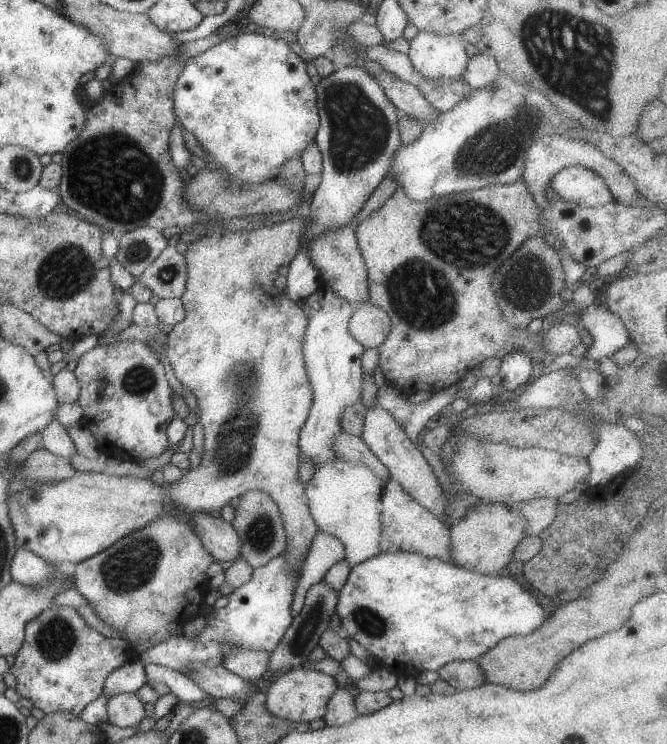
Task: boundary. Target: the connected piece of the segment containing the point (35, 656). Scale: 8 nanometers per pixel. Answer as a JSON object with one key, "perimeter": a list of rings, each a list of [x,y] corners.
{"perimeter":[[[51,605],[25,623],[23,642],[14,654],[9,672],[16,680],[16,693],[21,698],[30,700],[32,706],[39,708],[44,715],[57,711],[79,715],[91,700],[100,695],[105,677],[112,670],[129,662],[131,656],[133,650],[123,639],[106,637],[93,630],[73,607]]]}

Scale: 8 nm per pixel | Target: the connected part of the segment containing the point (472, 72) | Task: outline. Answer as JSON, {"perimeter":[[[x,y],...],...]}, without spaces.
{"perimeter":[[[475,53],[468,59],[462,74],[462,82],[471,89],[492,89],[499,72],[501,71],[494,58],[485,53]]]}

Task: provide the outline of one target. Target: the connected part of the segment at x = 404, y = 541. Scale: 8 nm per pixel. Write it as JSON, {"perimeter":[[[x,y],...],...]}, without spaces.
{"perimeter":[[[389,480],[382,488],[378,500],[381,534],[389,536],[395,549],[405,553],[417,553],[428,559],[439,559],[446,563],[450,560],[450,532],[435,515],[425,507],[419,506],[399,483]]]}

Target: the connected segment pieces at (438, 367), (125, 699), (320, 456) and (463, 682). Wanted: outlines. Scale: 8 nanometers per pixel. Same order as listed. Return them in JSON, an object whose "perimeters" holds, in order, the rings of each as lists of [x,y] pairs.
{"perimeters":[[[[522,177],[515,179],[508,185],[489,185],[478,189],[461,191],[446,195],[439,195],[422,201],[412,201],[404,193],[403,189],[397,187],[395,192],[389,196],[387,200],[374,210],[369,216],[359,221],[355,227],[354,235],[365,263],[367,275],[368,300],[372,305],[379,307],[387,313],[390,318],[390,329],[383,342],[377,347],[378,350],[378,366],[381,368],[381,374],[388,385],[394,386],[400,393],[405,396],[417,392],[427,391],[433,392],[443,387],[448,387],[452,383],[456,383],[467,371],[475,365],[479,365],[481,361],[487,358],[499,358],[500,360],[511,351],[523,351],[527,353],[531,360],[543,361],[547,360],[545,352],[542,350],[542,337],[555,322],[574,317],[575,314],[581,312],[581,308],[573,301],[564,304],[563,308],[553,312],[549,316],[541,319],[541,326],[534,338],[527,337],[526,333],[530,333],[528,329],[516,329],[507,322],[506,318],[499,310],[497,299],[493,290],[491,290],[491,277],[499,268],[499,265],[513,254],[513,251],[529,237],[540,234],[540,222],[538,221],[539,208],[534,203],[532,196],[529,194]]],[[[121,693],[106,702],[107,724],[114,727],[135,727],[145,717],[143,703],[134,693]]],[[[321,285],[301,302],[306,316],[302,338],[302,355],[305,372],[312,388],[312,403],[298,434],[300,458],[309,459],[315,468],[336,458],[332,444],[341,430],[340,416],[343,410],[360,400],[361,354],[363,346],[348,331],[348,320],[353,306],[331,289]]],[[[451,661],[437,670],[439,679],[443,679],[453,690],[477,688],[485,683],[483,671],[476,661]]]]}

